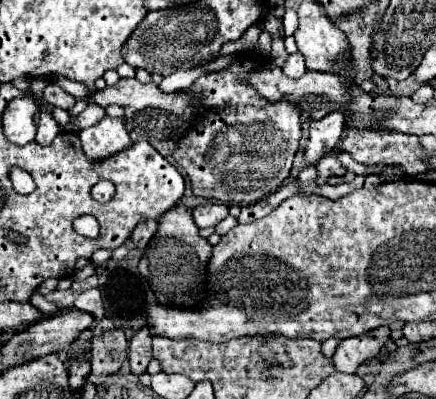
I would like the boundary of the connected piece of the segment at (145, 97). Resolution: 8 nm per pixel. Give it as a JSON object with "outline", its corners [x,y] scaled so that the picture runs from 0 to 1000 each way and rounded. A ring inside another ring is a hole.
{"outline":[[[282,195],[264,216],[245,216],[241,226],[222,226],[213,236],[213,256],[227,266],[250,266],[250,261],[273,261],[287,276],[287,301],[305,316],[314,341],[333,346],[346,366],[356,366],[392,411],[397,401],[397,376],[415,356],[415,346],[475,286],[475,271],[452,261],[452,236],[433,226],[411,226],[411,231],[374,231],[360,211],[323,211],[310,195]]]}

